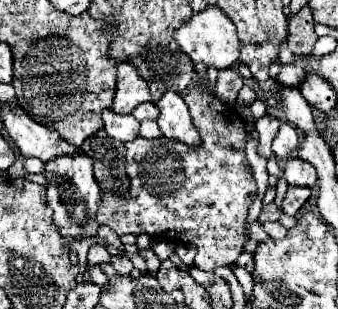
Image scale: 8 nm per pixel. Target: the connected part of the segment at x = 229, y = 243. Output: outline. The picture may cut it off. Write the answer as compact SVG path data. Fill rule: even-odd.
M208 80L194 82L192 86L188 86L188 90L190 92L184 96L184 102L190 106L190 114L202 142L198 146L188 146L178 140L170 140L166 136L152 138L152 140L138 136L136 140L128 142L126 174L130 178L130 190L128 194L122 188L102 190L96 220L98 224L110 226L118 236L148 234L150 238L158 238L158 240L165 238L183 244L188 242L198 248L194 266L212 272L218 266L228 266L230 262L236 262L236 258L242 254L246 214L258 188L244 154L246 128L242 118L210 90Z

